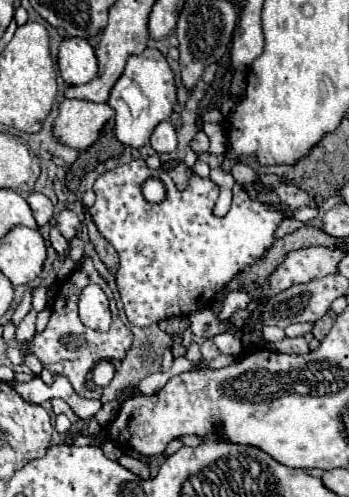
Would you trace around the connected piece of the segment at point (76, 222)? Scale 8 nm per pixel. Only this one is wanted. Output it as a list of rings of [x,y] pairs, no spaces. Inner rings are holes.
[[[65,209],[65,211],[61,211],[59,217],[57,217],[57,227],[59,227],[61,235],[69,241],[69,239],[73,239],[73,237],[79,233],[79,229],[81,229],[81,219],[79,219],[73,211]]]

